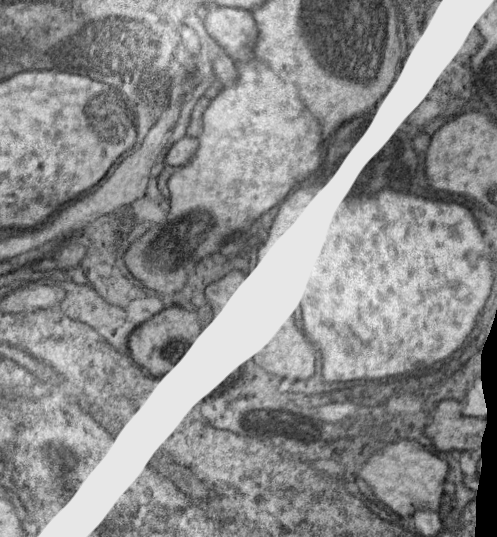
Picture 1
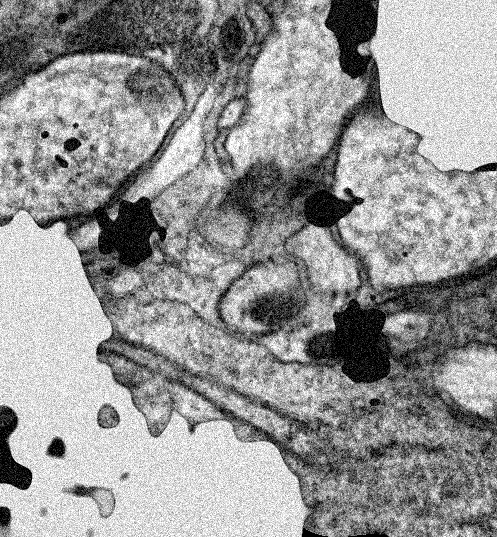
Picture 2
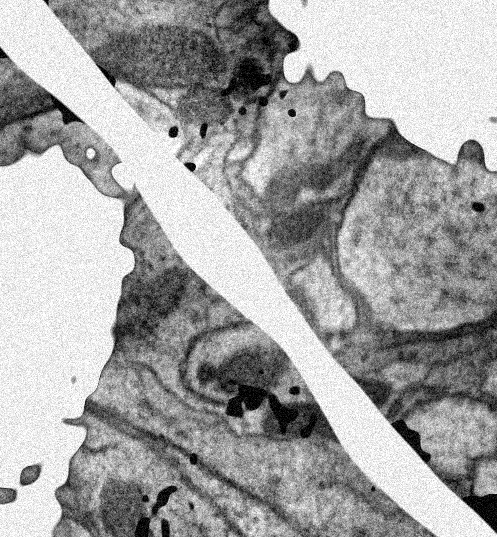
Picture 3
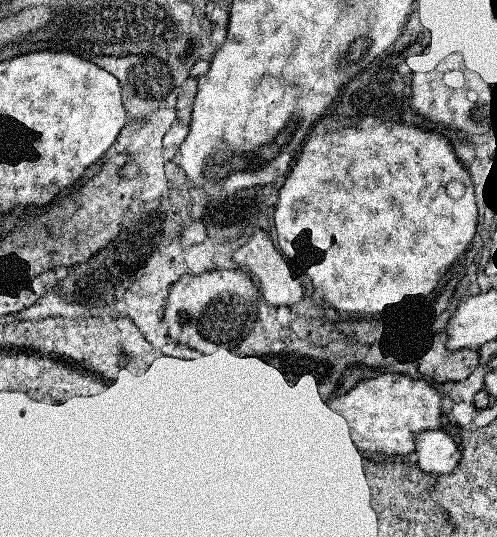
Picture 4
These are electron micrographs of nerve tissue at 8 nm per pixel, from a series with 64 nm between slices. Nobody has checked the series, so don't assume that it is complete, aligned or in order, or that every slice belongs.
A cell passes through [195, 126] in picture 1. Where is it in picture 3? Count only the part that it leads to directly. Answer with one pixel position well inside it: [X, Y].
[248, 121]

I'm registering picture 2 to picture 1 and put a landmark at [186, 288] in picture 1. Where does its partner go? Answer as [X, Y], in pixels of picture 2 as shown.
[264, 247]

